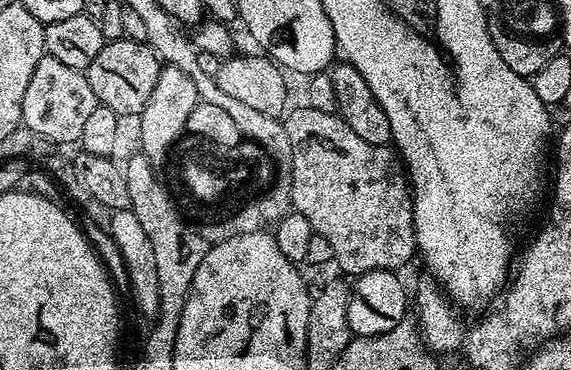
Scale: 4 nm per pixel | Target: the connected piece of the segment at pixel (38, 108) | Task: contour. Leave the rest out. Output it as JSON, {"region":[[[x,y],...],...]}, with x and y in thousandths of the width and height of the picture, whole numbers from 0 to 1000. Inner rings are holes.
{"region":[[[77,151],[61,178],[61,200],[54,200],[54,222],[47,222],[47,254],[40,254],[39,338],[61,362],[75,362],[96,395],[107,389],[133,392],[145,362],[145,338],[170,292],[166,243],[159,243],[159,222],[152,222],[147,192],[140,184],[110,178],[103,157]]]}

